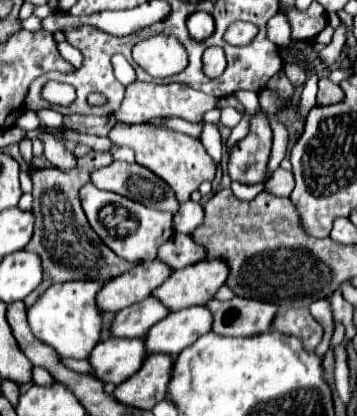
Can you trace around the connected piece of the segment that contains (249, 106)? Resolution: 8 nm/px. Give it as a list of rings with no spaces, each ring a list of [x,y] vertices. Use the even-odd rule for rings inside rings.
[[[237,90],[235,94],[233,94],[243,106],[245,106],[245,110],[247,112],[255,112],[255,110],[259,110],[259,96],[257,96],[257,92],[249,92],[249,90]]]

